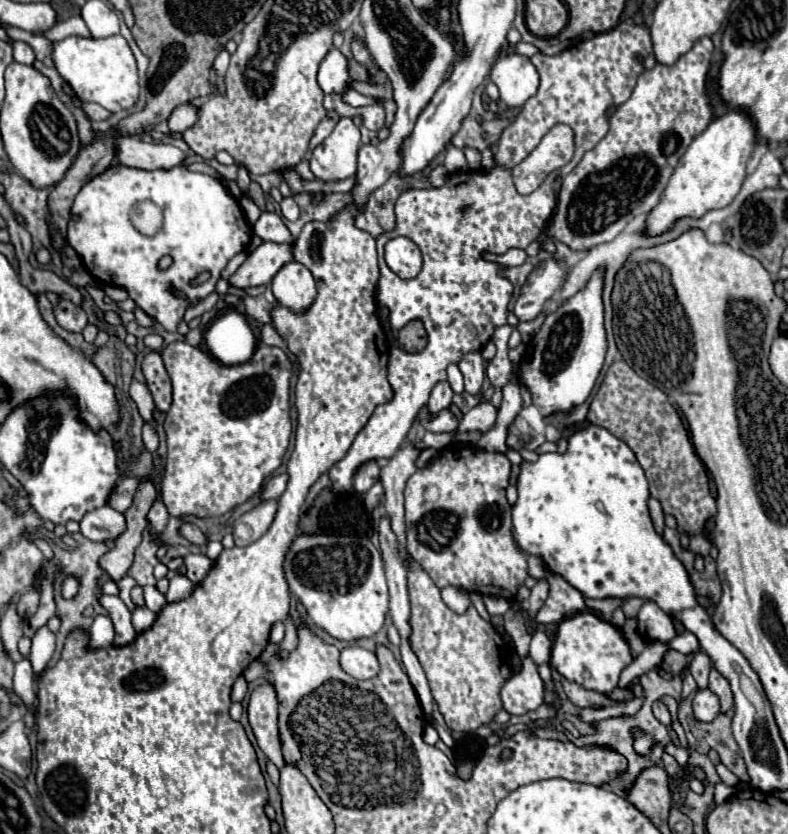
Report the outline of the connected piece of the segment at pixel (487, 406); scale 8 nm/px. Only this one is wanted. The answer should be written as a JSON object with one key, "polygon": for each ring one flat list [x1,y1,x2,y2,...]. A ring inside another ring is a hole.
{"polygon":[[479,403,476,407,468,411,461,420,457,432,480,431,486,432,490,430,496,422,496,414,492,413,491,403]]}

